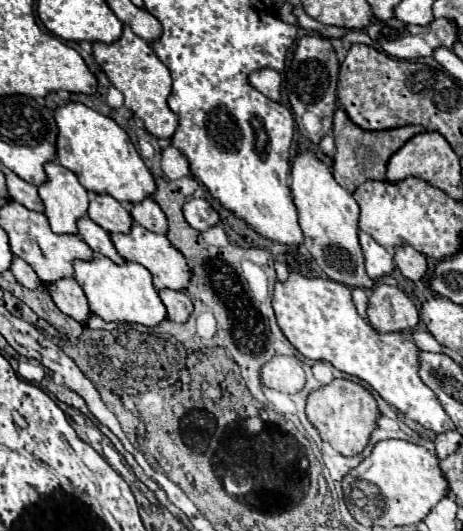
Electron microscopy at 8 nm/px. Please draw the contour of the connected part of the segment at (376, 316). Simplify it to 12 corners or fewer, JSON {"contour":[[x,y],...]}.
{"contour":[[378,284],[368,318],[378,332],[404,332],[418,310],[398,286]]}

